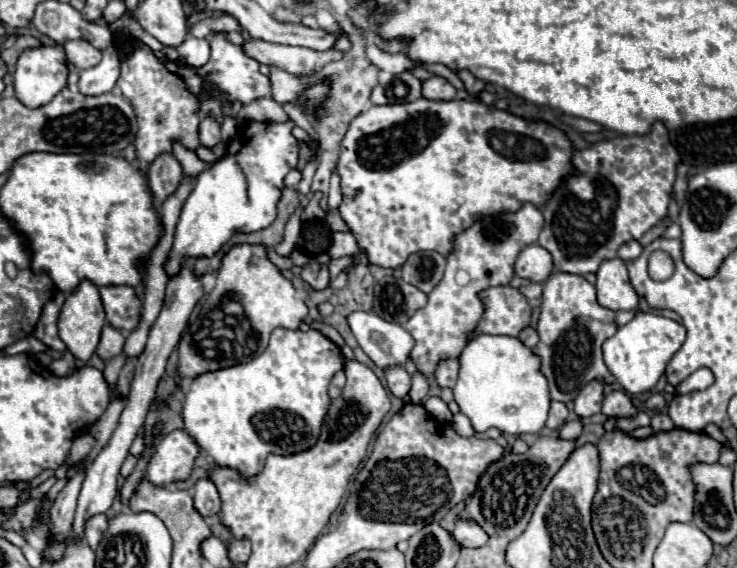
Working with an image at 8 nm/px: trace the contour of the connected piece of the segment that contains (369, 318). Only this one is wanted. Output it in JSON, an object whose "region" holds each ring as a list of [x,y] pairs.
{"region":[[[367,311],[349,313],[347,323],[361,349],[377,367],[405,365],[415,341],[401,325],[389,323]]]}

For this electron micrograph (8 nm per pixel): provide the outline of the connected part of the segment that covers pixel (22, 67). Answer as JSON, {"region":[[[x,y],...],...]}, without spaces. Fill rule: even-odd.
{"region":[[[37,47],[37,49],[27,49],[17,61],[15,69],[15,97],[27,105],[27,107],[41,107],[43,103],[49,103],[65,85],[67,85],[67,57],[63,53],[63,47]]]}

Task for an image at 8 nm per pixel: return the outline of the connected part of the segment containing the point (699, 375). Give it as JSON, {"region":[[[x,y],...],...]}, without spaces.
{"region":[[[707,367],[697,369],[681,385],[677,385],[677,395],[685,395],[685,393],[691,393],[697,389],[707,389],[711,383],[713,383],[713,373]]]}

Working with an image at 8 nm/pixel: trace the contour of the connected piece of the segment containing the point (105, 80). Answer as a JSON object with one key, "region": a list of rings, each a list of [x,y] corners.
{"region":[[[111,45],[103,51],[101,61],[95,67],[83,69],[79,73],[79,91],[83,95],[103,95],[109,93],[119,79],[119,55]]]}

